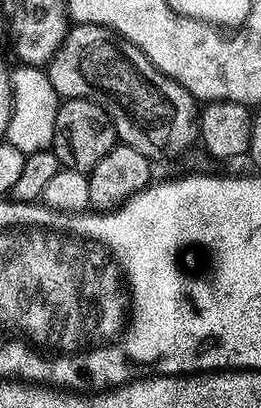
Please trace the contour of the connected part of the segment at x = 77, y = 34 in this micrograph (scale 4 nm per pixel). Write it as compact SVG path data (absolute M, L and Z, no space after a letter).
M78 23L69 26L64 44L58 48L52 62L46 67L50 85L60 94L61 100L91 99L104 107L116 130L117 140L125 147L138 149L149 161L157 161L163 155L174 155L199 140L200 117L197 100L178 81L162 73L152 64L150 57L142 53L111 27L97 23Z

